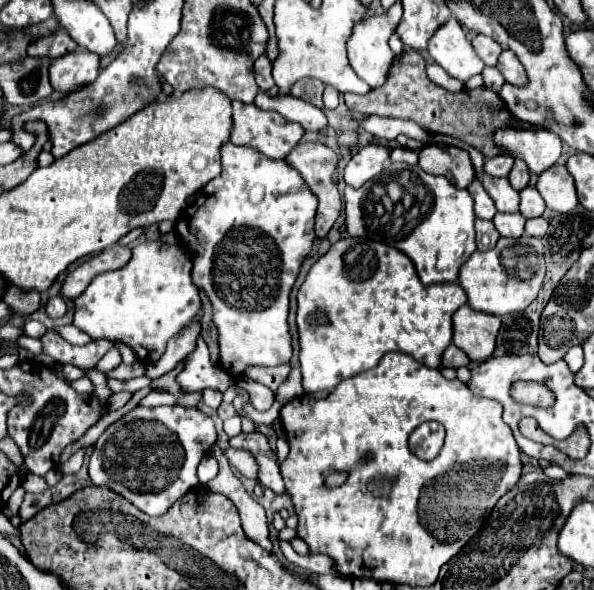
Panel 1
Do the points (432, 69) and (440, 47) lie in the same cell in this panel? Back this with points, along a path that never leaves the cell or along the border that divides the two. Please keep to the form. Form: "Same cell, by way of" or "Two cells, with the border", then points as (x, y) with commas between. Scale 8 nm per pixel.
Two cells, with the border (428, 60), (442, 66), (450, 76), (465, 81)

